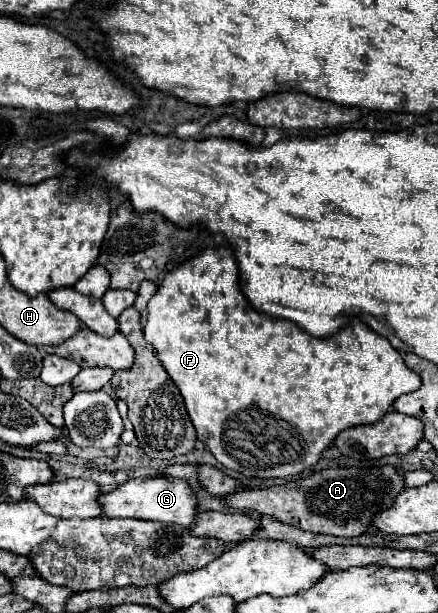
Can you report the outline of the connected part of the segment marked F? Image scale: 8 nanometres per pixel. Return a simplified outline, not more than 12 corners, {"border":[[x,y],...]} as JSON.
{"border":[[205,248],[145,340],[209,452],[295,476],[421,386],[357,316],[257,312]]}

